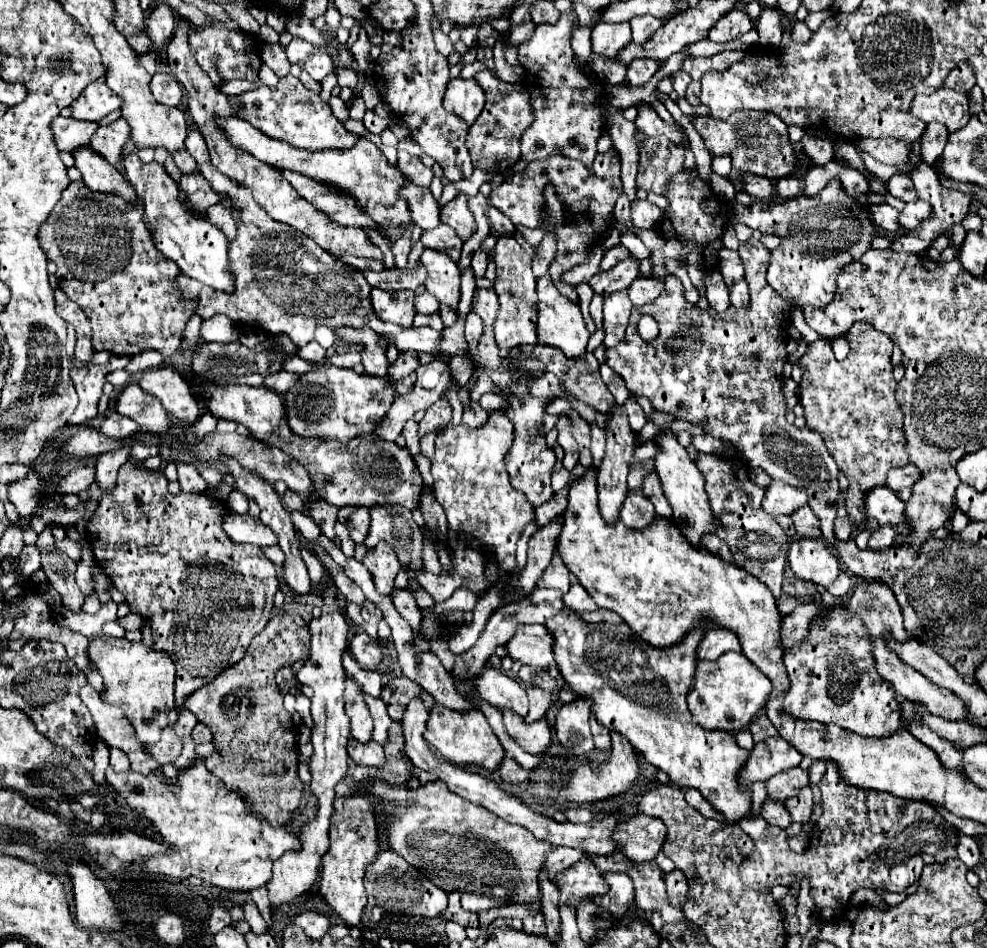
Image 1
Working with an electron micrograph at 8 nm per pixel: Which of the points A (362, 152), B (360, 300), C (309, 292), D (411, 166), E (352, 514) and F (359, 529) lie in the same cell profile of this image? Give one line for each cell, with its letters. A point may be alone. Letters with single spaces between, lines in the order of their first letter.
A
B C
D
E F

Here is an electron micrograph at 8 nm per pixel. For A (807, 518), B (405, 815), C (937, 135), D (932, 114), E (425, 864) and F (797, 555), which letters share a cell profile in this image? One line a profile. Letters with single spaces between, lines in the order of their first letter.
A
B E
C
D
F

